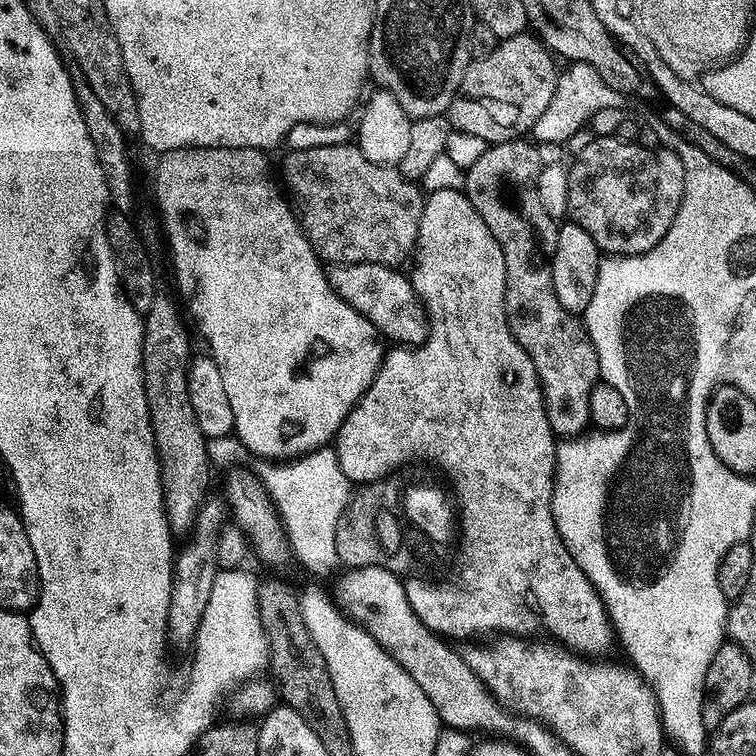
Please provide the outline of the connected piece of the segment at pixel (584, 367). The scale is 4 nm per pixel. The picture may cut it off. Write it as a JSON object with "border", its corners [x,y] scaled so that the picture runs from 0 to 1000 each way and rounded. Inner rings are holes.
{"border":[[[771,427],[762,434],[751,434],[738,444],[738,463],[704,463],[698,471],[706,479],[706,489],[720,516],[720,541],[738,579],[762,579],[779,565],[780,524],[795,501],[791,468],[780,452]]]}

